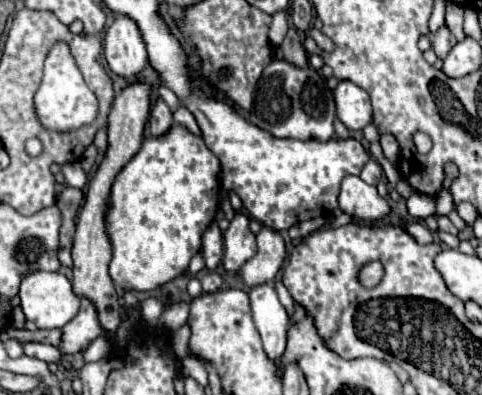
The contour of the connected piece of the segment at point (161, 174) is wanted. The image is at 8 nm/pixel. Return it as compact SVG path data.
M172 124L162 136L144 138L140 150L122 168L112 184L106 230L114 248L110 276L122 290L150 292L186 274L190 258L202 246L202 234L212 224L220 206L220 160L206 148L204 140L182 124Z

